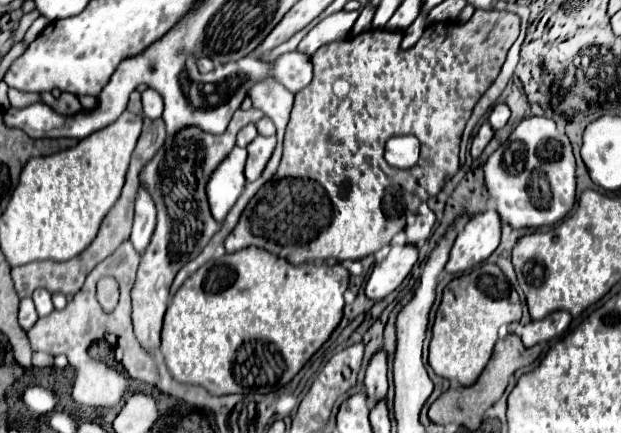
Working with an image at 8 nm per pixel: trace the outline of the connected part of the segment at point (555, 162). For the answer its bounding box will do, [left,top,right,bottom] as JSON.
[484,117,576,229]

